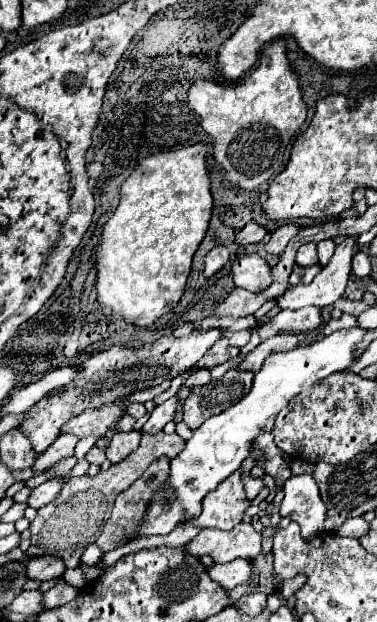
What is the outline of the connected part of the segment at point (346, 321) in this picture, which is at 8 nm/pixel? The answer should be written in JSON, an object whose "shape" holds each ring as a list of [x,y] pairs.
{"shape":[[[342,314],[342,318],[338,318],[338,320],[334,320],[334,318],[332,318],[332,320],[324,326],[324,336],[332,334],[332,332],[336,332],[336,330],[352,328],[352,326],[356,326],[356,318],[354,318],[352,314]]]}

